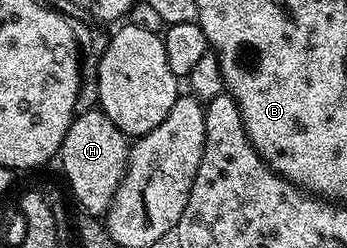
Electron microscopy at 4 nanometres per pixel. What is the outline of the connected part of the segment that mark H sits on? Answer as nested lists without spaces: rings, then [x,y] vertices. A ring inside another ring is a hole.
[[[94,110],[82,116],[74,115],[61,143],[59,161],[61,172],[84,215],[101,218],[109,211],[129,161],[130,147],[130,137],[122,134],[119,126],[115,126],[115,122],[111,122],[105,112]]]

